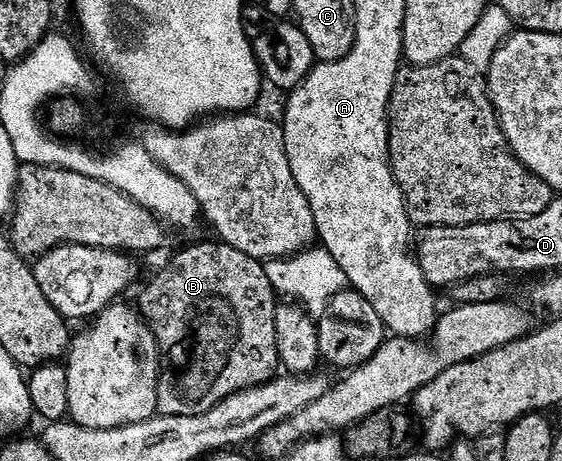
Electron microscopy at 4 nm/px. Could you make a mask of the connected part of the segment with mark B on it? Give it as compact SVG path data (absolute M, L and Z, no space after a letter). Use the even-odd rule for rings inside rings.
M215 241L216 243L196 243L185 251L180 251L156 276L152 284L140 295L138 310L143 316L145 323L154 333L156 345L160 348L160 380L158 381L158 405L157 412L162 415L174 417L190 417L198 413L206 413L214 409L226 397L230 397L239 391L245 391L251 387L261 387L263 383L269 383L277 378L280 358L278 357L278 345L276 344L276 308L278 296L275 289L270 285L270 277L266 273L264 263L259 259L250 257L238 249L231 247L229 243Z

